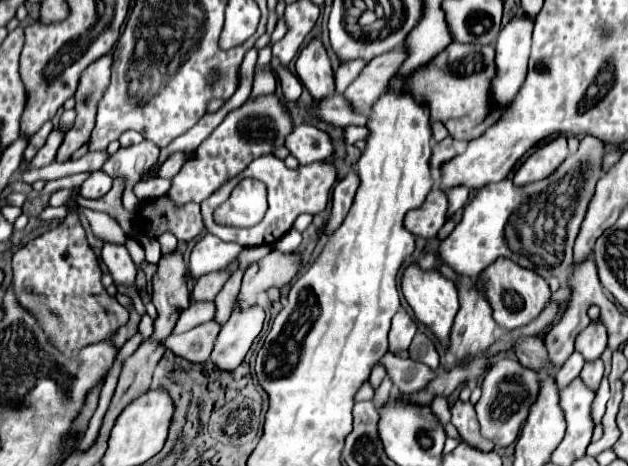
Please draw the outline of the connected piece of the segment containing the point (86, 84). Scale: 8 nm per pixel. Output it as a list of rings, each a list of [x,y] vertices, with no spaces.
[[[106,54],[94,64],[90,64],[88,70],[82,72],[78,90],[74,94],[76,120],[74,120],[74,126],[64,136],[62,146],[58,148],[56,162],[68,162],[72,154],[90,138],[90,132],[94,128],[96,106],[110,82],[110,64],[112,64],[112,54]]]

